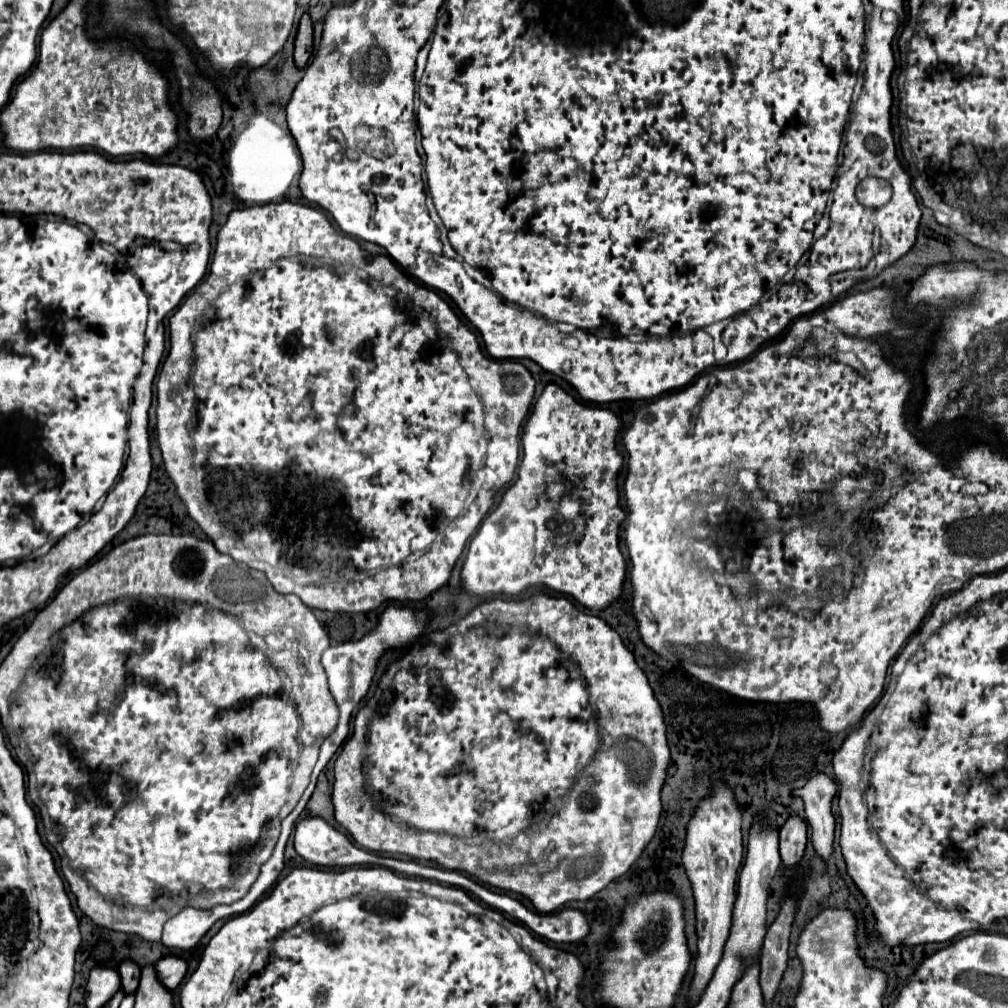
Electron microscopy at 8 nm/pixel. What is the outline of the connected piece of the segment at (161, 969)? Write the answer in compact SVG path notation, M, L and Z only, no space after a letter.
M164 957L156 963L154 971L156 971L158 981L164 983L164 989L172 991L172 989L176 989L176 985L182 981L182 977L186 973L186 961L178 959L178 957Z

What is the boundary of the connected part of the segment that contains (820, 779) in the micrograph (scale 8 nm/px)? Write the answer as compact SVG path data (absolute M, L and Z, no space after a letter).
M818 773L798 791L806 805L806 819L812 827L812 847L824 863L828 863L834 851L834 817L830 803L836 795L836 789L838 785L830 777Z

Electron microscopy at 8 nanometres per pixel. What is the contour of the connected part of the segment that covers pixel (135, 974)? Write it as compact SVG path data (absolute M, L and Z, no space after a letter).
M124 961L120 965L120 989L128 995L134 993L138 987L138 979L140 979L140 967L132 961Z

